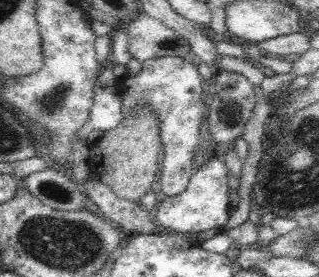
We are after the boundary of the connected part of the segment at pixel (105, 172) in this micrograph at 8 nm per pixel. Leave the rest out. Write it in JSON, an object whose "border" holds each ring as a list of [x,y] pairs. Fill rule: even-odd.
{"border":[[[148,105],[135,107],[130,116],[124,118],[116,128],[105,131],[100,139],[89,145],[87,164],[90,173],[124,200],[140,202],[149,195],[152,182],[156,182],[157,175],[160,175],[158,156],[163,152],[159,137],[161,120],[151,110]]]}

